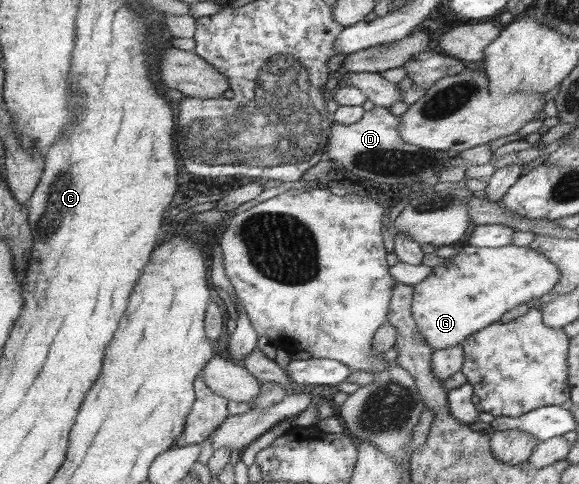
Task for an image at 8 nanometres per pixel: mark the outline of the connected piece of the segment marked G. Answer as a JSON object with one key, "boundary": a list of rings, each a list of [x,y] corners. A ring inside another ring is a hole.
{"boundary":[[[462,245],[459,250],[460,253],[455,257],[449,257],[449,263],[433,267],[431,275],[414,286],[413,316],[423,337],[426,337],[427,344],[435,350],[459,346],[471,335],[478,334],[485,327],[498,323],[504,313],[517,305],[537,299],[547,299],[553,295],[554,287],[559,278],[562,278],[558,265],[531,247]]]}

